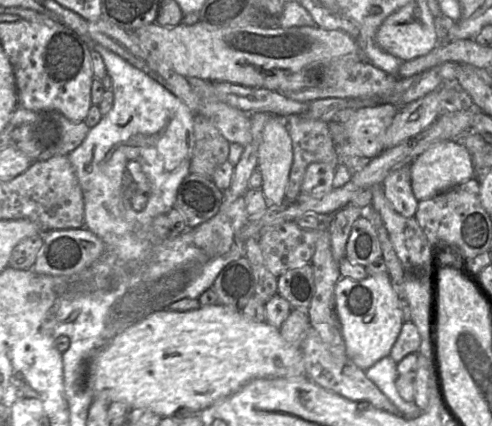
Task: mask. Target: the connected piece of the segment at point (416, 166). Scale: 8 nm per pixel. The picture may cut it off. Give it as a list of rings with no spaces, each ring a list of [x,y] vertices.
[[[442,141],[430,145],[411,162],[410,171],[412,191],[418,201],[432,198],[475,175],[471,154],[457,141]]]

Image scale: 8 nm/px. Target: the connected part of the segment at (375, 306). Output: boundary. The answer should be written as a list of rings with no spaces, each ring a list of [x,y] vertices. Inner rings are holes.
[[[388,272],[368,275],[363,280],[341,277],[334,290],[335,310],[348,358],[363,371],[390,355],[403,321],[399,296]]]

